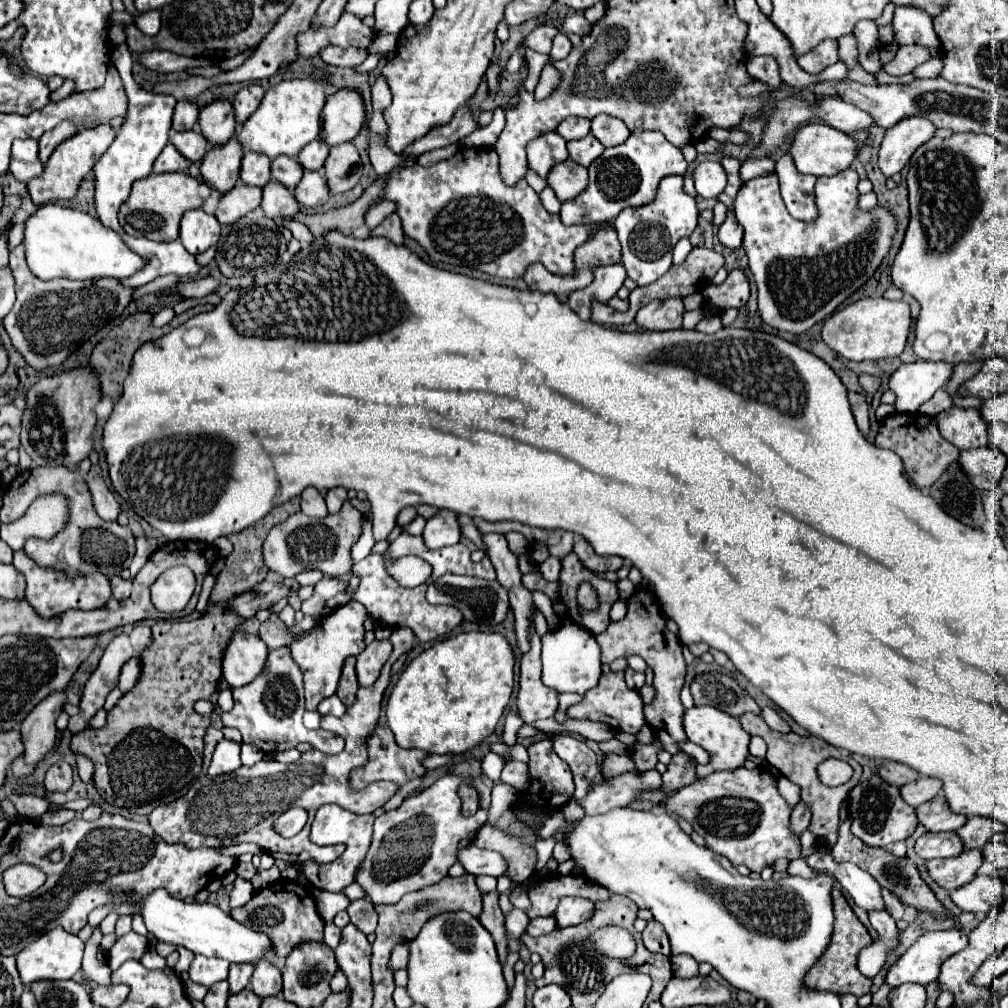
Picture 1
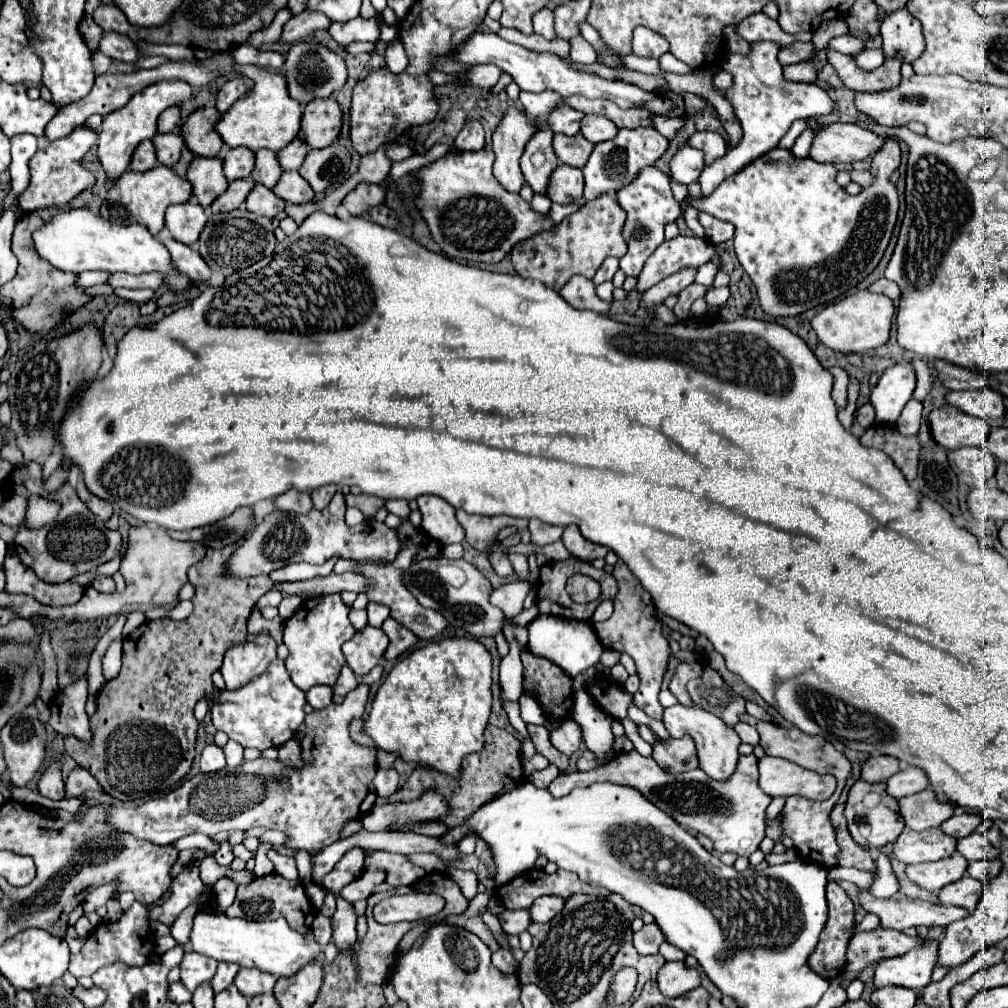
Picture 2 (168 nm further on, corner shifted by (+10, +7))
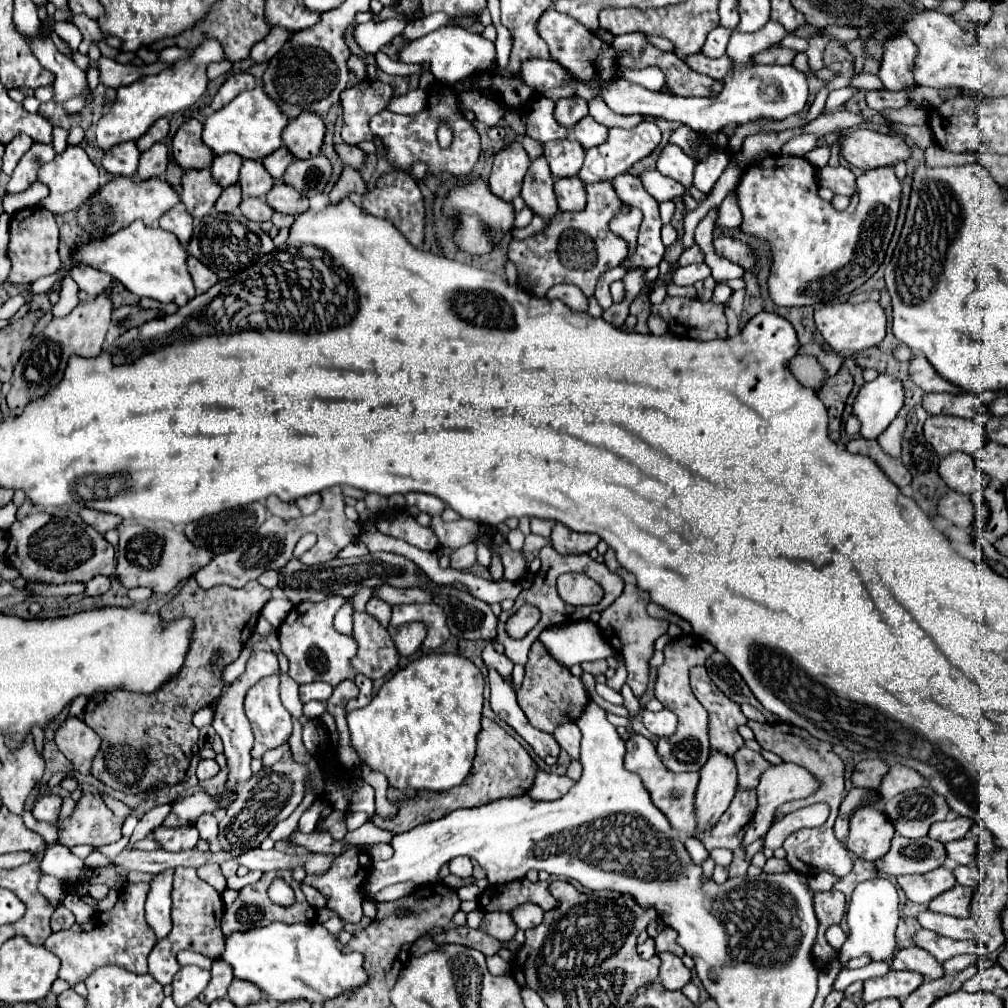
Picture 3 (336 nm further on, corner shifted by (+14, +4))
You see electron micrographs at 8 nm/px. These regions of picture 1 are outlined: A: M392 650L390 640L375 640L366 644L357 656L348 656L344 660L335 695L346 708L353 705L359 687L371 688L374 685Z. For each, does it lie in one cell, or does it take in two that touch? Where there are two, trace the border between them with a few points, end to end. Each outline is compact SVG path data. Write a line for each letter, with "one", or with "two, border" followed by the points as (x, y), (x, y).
A: two, border (356, 656), (354, 669), (357, 683), (360, 686)

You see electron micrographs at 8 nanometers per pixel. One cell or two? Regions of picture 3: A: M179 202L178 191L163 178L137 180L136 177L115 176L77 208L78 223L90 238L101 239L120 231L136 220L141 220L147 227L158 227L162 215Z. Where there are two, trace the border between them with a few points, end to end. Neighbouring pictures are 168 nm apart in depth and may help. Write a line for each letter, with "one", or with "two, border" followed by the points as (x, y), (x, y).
A: one

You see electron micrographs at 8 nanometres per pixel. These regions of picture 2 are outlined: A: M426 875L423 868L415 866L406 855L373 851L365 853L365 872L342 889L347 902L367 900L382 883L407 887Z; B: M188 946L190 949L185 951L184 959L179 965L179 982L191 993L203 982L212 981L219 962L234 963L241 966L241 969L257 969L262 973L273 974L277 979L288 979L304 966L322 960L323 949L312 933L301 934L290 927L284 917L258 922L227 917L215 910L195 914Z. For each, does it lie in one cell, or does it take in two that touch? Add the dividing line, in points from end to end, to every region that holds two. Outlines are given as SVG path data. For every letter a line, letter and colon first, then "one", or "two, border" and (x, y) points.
A: two, border (365, 871), (383, 870), (386, 875), (386, 882)
B: two, border (189, 949), (212, 957), (218, 962)

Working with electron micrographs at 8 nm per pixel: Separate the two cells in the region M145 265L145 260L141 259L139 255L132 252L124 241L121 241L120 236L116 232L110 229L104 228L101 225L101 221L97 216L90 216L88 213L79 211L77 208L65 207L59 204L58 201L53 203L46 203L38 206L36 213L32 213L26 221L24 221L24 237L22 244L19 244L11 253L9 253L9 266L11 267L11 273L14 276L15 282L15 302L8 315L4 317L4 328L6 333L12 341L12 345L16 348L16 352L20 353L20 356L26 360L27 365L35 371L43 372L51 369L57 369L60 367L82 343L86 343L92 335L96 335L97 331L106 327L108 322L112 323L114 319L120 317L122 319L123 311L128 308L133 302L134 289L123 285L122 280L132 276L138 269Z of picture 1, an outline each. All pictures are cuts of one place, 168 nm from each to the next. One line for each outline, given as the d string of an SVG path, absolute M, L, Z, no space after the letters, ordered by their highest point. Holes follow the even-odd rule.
M58 201L38 206L36 213L24 221L21 246L30 272L42 281L57 278L88 281L105 277L123 280L145 265L145 260L132 252L116 232L104 228L97 216L62 206Z
M19 244L9 253L9 266L15 282L15 302L8 315L4 317L4 328L16 348L16 352L26 360L27 365L35 371L43 372L60 367L82 343L86 343L97 331L106 327L114 319L122 319L123 311L133 302L134 289L123 285L122 280L105 277L96 280L78 281L66 278L42 281L33 276L25 261L24 248Z

